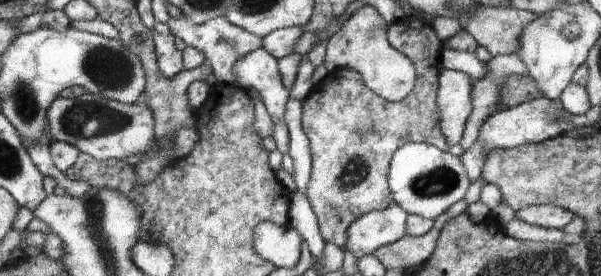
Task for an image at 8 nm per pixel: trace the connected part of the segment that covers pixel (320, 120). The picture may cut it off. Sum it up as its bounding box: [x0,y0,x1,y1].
[302,20,451,249]

